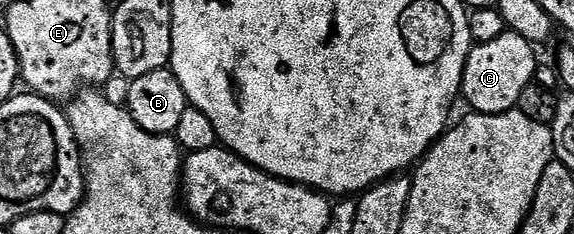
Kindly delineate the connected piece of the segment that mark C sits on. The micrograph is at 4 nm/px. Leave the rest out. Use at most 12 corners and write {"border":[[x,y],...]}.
{"border":[[510,32],[472,45],[462,101],[516,109],[535,80],[536,47]]}

